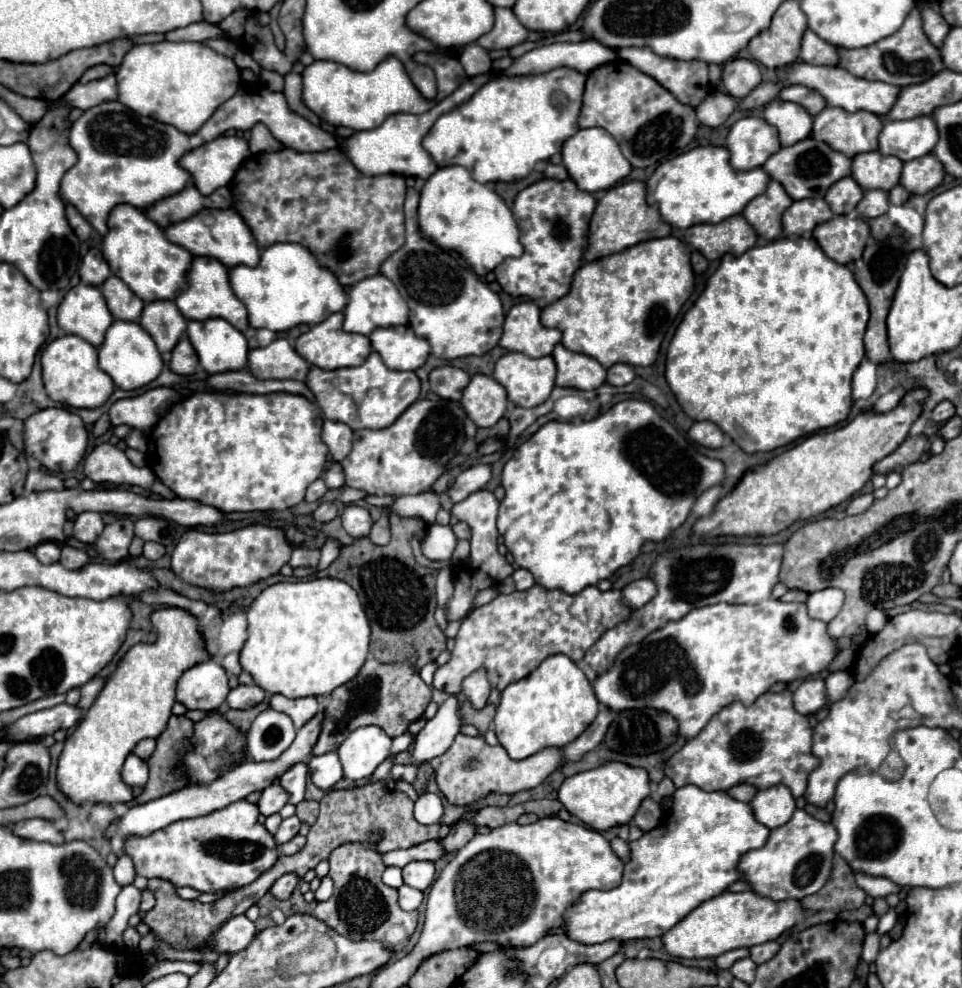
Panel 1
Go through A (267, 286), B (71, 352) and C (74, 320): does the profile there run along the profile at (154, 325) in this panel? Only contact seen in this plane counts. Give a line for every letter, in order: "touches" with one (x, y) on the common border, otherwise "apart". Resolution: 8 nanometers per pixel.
A: apart
B: apart
C: apart

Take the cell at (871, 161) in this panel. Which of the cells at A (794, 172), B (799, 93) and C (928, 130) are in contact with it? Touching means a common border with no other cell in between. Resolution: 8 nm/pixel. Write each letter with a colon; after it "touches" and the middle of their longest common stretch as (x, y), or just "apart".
A: touches (850, 166)
B: apart
C: touches (890, 155)

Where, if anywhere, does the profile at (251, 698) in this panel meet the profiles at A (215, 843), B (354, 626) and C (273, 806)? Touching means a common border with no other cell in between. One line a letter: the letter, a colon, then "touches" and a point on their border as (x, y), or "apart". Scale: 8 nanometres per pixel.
A: apart
B: touches (260, 687)
C: apart

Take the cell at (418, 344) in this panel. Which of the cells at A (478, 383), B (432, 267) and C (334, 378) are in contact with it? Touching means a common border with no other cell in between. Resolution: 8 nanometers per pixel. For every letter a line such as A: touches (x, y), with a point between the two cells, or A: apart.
A: apart
B: touches (420, 337)
C: touches (387, 365)

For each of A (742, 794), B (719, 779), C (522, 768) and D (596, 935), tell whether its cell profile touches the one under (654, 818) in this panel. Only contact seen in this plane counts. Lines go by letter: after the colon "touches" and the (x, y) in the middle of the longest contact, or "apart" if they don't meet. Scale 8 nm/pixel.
A: apart
B: apart
C: apart
D: touches (654, 827)

